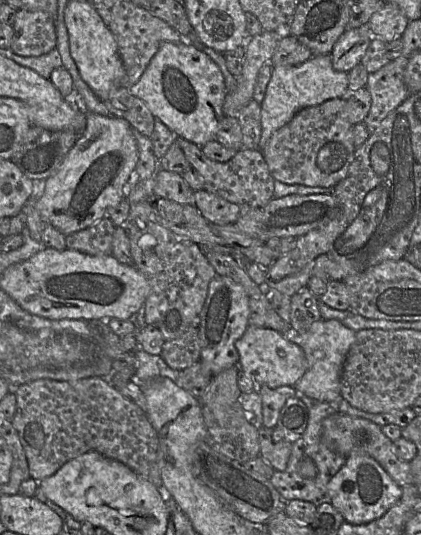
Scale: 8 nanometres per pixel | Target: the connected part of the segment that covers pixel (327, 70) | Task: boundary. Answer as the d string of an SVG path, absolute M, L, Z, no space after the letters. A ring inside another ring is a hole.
M313 55L298 66L273 67L272 77L260 104L262 131L259 150L262 151L272 135L288 124L298 111L330 99L341 98L348 86L348 73L335 70L330 55Z

